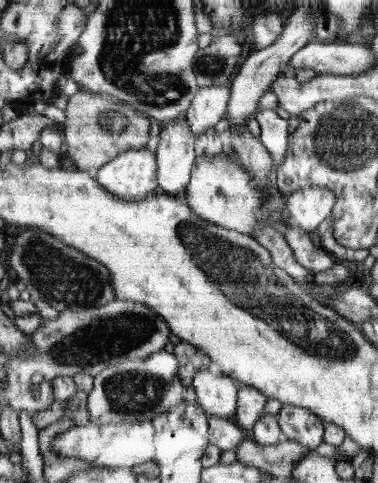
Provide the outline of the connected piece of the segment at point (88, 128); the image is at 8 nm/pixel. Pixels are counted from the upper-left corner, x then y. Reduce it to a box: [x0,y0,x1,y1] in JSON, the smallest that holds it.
[61,91,152,172]

